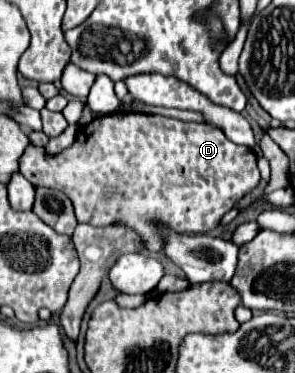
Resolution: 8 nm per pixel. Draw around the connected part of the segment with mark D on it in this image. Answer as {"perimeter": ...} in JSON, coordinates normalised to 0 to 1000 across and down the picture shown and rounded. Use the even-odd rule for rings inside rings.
{"perimeter":[[[393,300],[319,316],[264,349],[258,381],[183,424],[149,424],[149,397],[102,386],[61,434],[68,466],[115,499],[210,509],[244,536],[271,601],[292,595],[332,611],[414,601],[475,633],[481,660],[502,676],[549,676],[522,595],[569,601],[576,611],[597,611],[597,622],[692,627],[732,611],[746,584],[881,488],[861,408],[773,375],[746,343],[705,327],[617,327],[468,300]]]}

